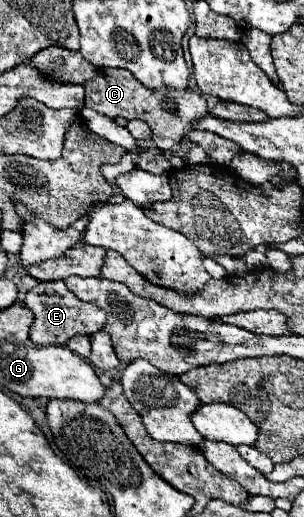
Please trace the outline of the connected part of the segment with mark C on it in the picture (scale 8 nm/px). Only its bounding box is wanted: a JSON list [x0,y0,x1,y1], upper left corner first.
[84,68,206,150]

